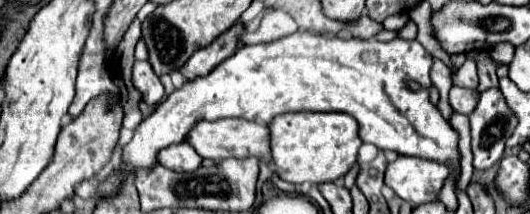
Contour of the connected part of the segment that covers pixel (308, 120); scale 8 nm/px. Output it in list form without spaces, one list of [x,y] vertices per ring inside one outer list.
[[[297,111],[297,115],[277,115],[277,119],[269,125],[269,131],[275,173],[293,185],[305,181],[319,185],[339,179],[357,161],[357,151],[361,145],[361,139],[357,137],[357,123],[351,115],[343,113]]]

